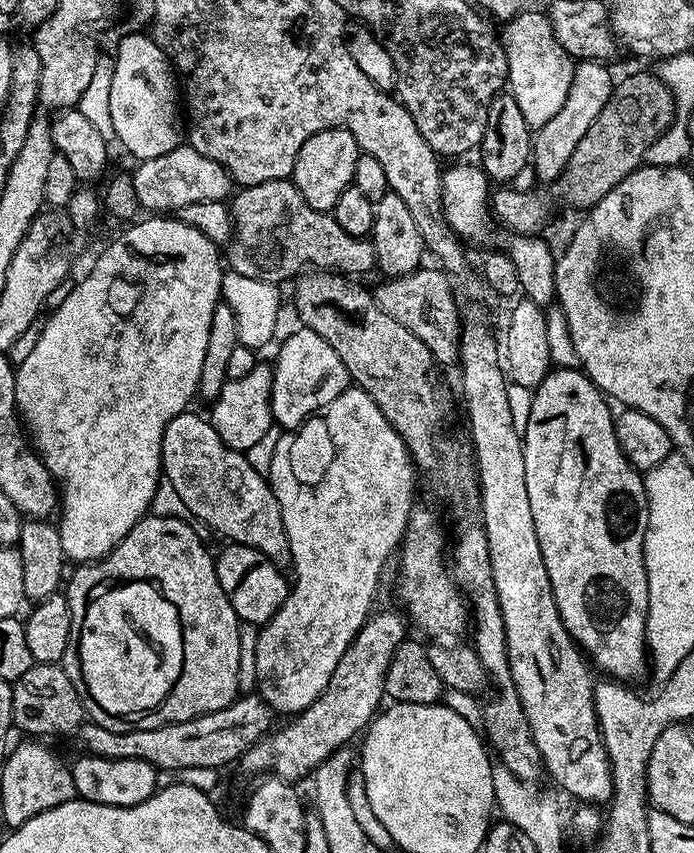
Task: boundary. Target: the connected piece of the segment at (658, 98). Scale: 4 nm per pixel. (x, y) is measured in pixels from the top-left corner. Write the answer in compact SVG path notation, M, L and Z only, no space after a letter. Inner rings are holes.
M636 72L617 83L612 96L602 106L602 114L594 118L594 126L586 130L582 142L578 142L566 171L557 180L543 186L535 186L528 192L518 192L512 186L500 186L491 193L490 212L500 224L505 224L512 234L532 236L559 208L593 208L618 182L622 182L645 163L653 142L676 119L676 103L670 90L659 75Z

